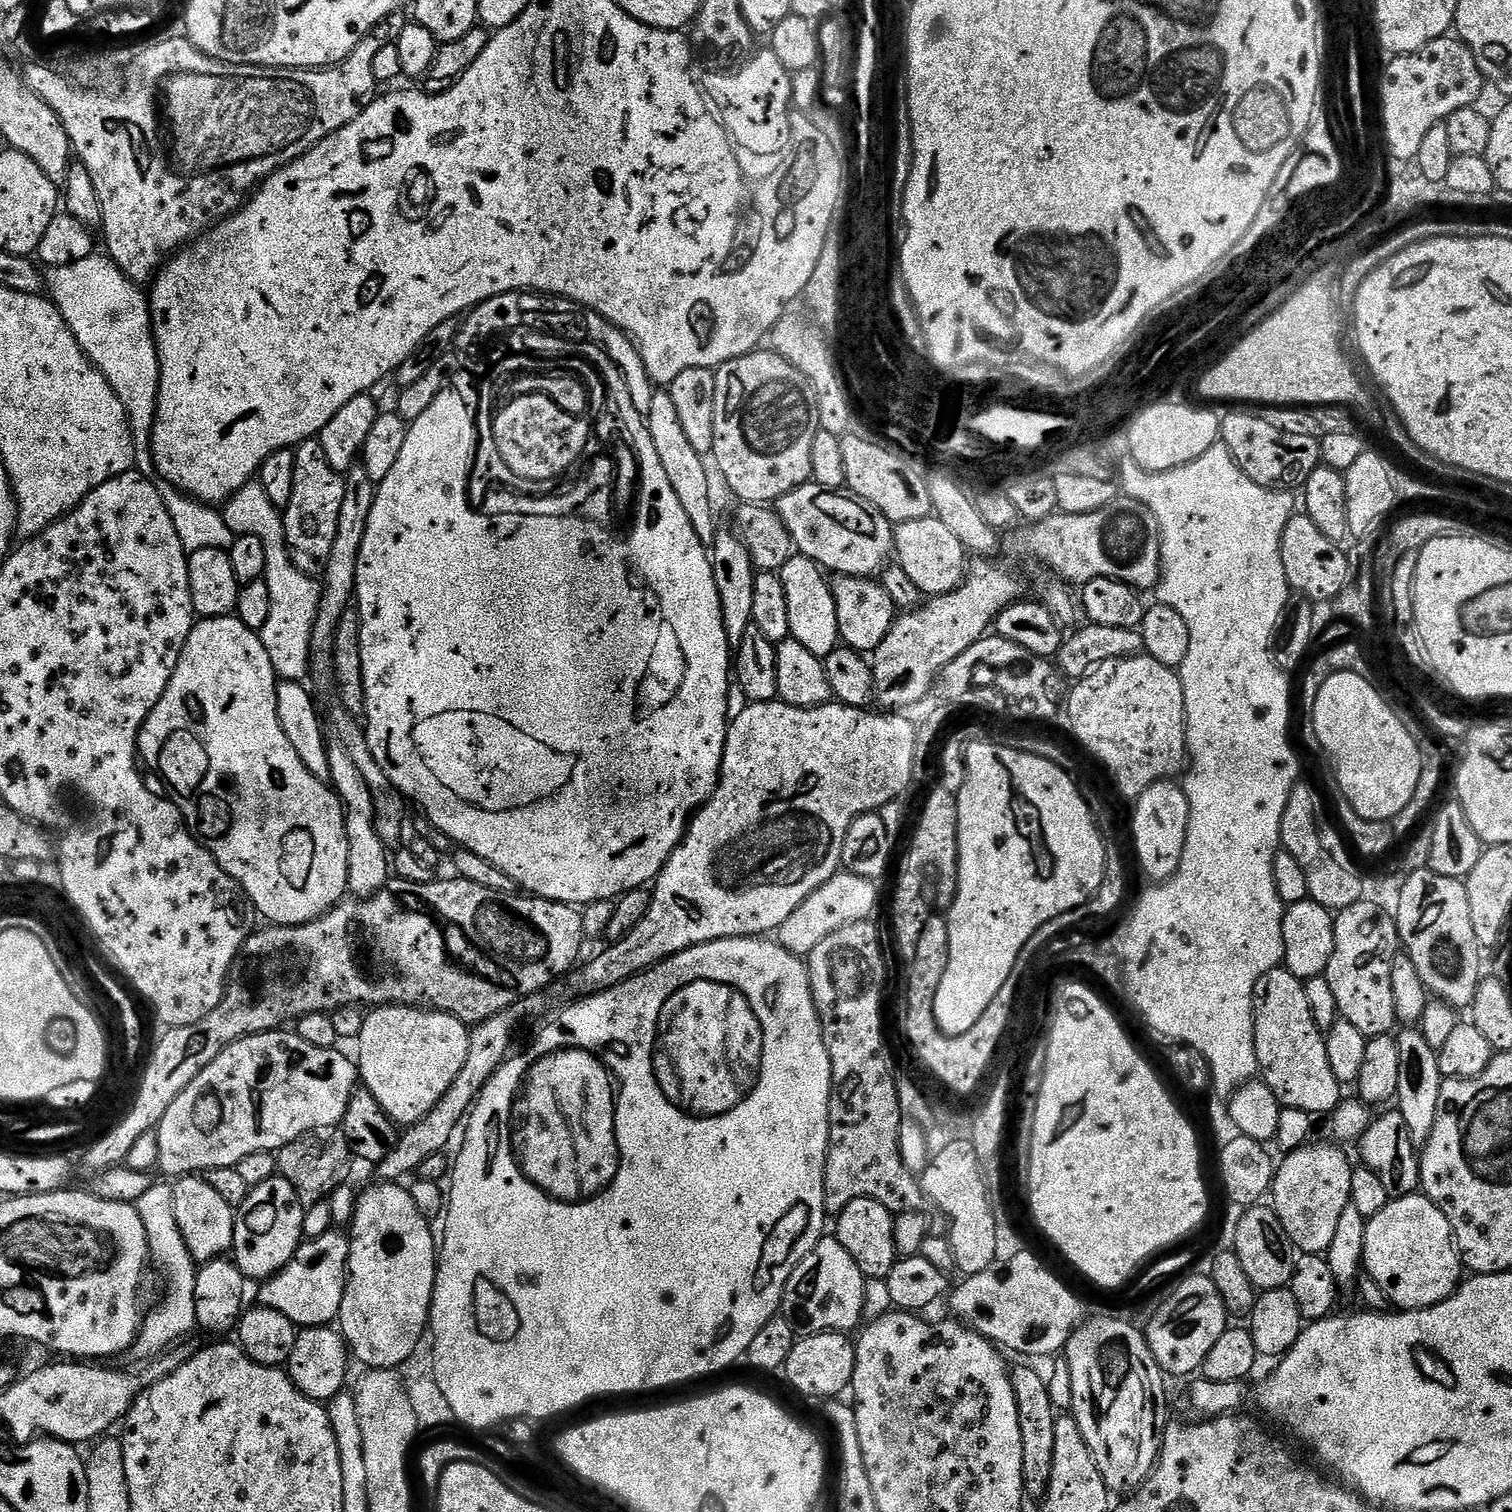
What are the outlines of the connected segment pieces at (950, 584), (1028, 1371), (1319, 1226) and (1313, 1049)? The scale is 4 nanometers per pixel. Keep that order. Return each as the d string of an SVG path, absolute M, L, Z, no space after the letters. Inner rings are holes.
M935 515L895 525L894 560L928 598L956 591L970 567L970 556L962 542Z
M1020 1362L1017 1368L1011 1369L1012 1385L1014 1386L1014 1398L1018 1402L1018 1422L1022 1426L1022 1478L1024 1479L1024 1491L1027 1499L1039 1502L1048 1492L1050 1482L1050 1470L1054 1470L1054 1426L1058 1419L1058 1410L1054 1402L1050 1402L1050 1390L1048 1381L1043 1375L1039 1376L1032 1368L1027 1368L1027 1363Z
M1309 1142L1303 1148L1287 1153L1284 1161L1279 1161L1274 1172L1274 1179L1270 1189L1270 1204L1276 1213L1276 1217L1282 1222L1286 1234L1292 1240L1292 1244L1304 1254L1327 1253L1330 1242L1334 1239L1334 1229L1338 1221L1342 1219L1342 1210L1350 1206L1350 1178L1354 1167L1353 1161L1348 1161L1345 1150L1339 1143L1316 1144Z
M1283 966L1270 970L1258 982L1252 1009L1258 1076L1270 1086L1280 1107L1306 1110L1314 1118L1333 1113L1341 1104L1342 1086L1326 1058L1325 1033L1310 1014L1305 981L1294 978Z

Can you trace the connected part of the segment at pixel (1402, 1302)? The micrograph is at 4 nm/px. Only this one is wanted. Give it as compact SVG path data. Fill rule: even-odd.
M1423 1194L1410 1196L1397 1196L1389 1199L1385 1208L1378 1210L1374 1218L1370 1218L1366 1226L1366 1238L1364 1239L1364 1263L1363 1271L1382 1286L1389 1305L1393 1309L1409 1312L1419 1308L1429 1308L1454 1294L1462 1283L1462 1265L1460 1254L1456 1251L1456 1242L1452 1239L1452 1227L1434 1206L1434 1202Z

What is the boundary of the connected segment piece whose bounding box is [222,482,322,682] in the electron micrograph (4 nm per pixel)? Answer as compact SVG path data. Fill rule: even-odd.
M258 482L242 486L223 505L226 526L237 536L256 536L266 546L266 570L264 581L270 586L270 614L266 617L266 626L262 626L260 641L266 646L266 654L270 654L270 662L274 666L280 680L307 681L308 672L312 668L312 631L318 618L320 605L319 579L309 573L298 570L292 565L292 559L286 546L286 530L281 509L270 502L266 490Z

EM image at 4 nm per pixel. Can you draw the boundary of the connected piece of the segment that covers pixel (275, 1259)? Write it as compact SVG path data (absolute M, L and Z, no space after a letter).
M279 1174L266 1182L251 1185L248 1196L236 1209L234 1242L231 1255L238 1270L249 1281L263 1282L282 1269L294 1258L304 1240L302 1222L305 1205L300 1203L294 1186Z

